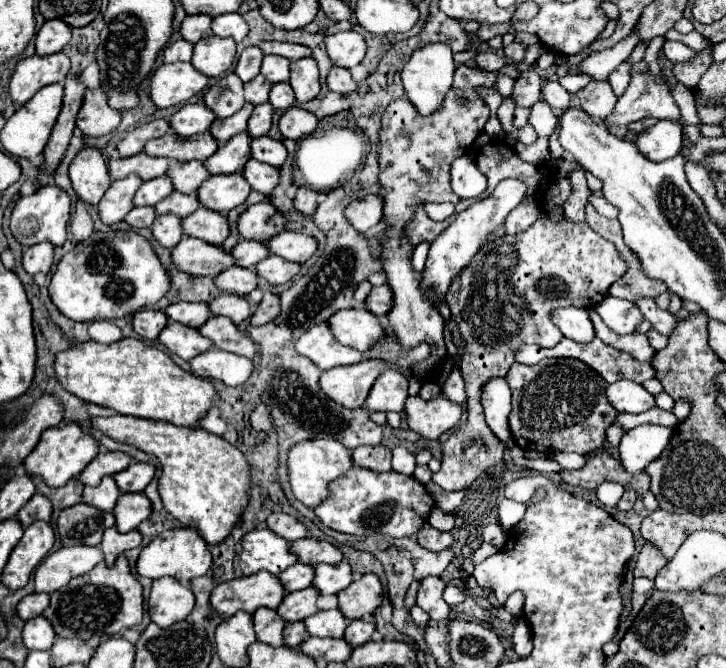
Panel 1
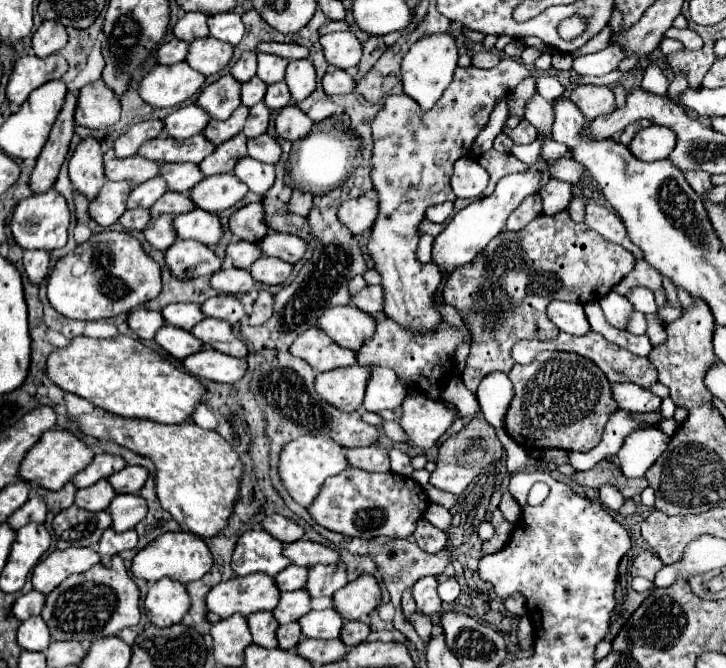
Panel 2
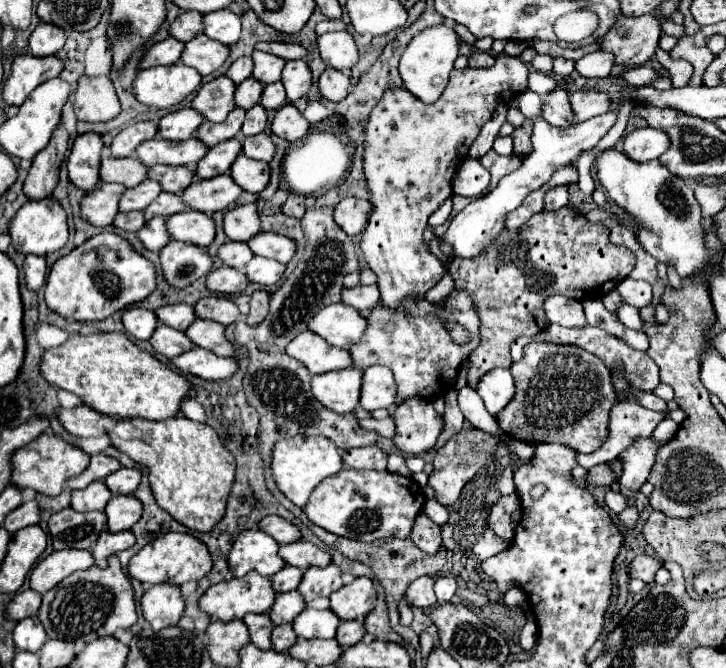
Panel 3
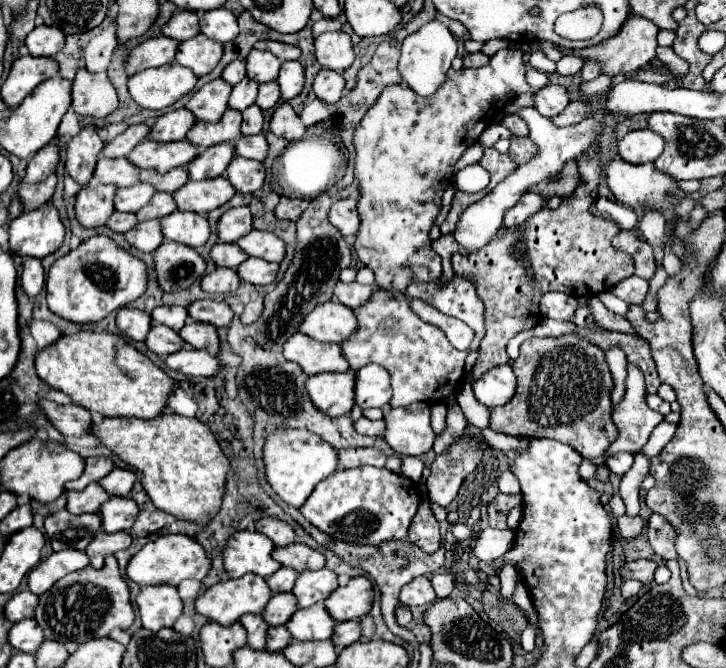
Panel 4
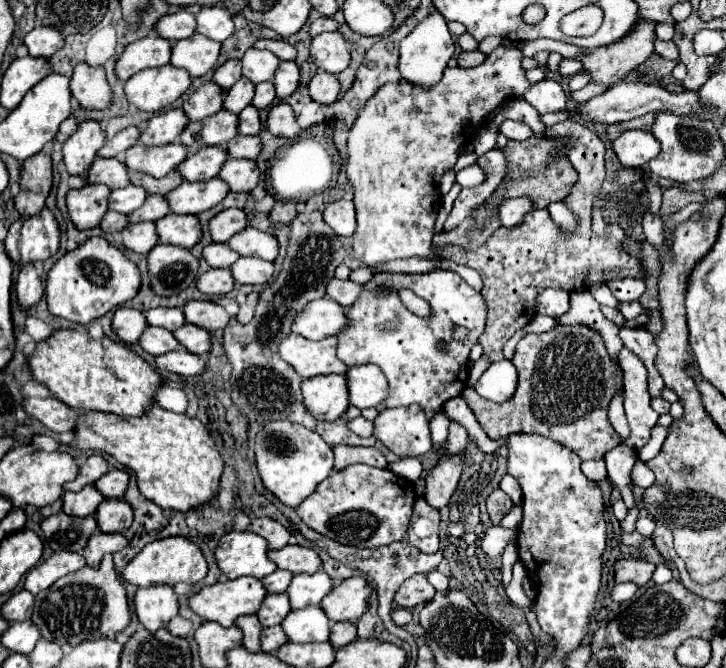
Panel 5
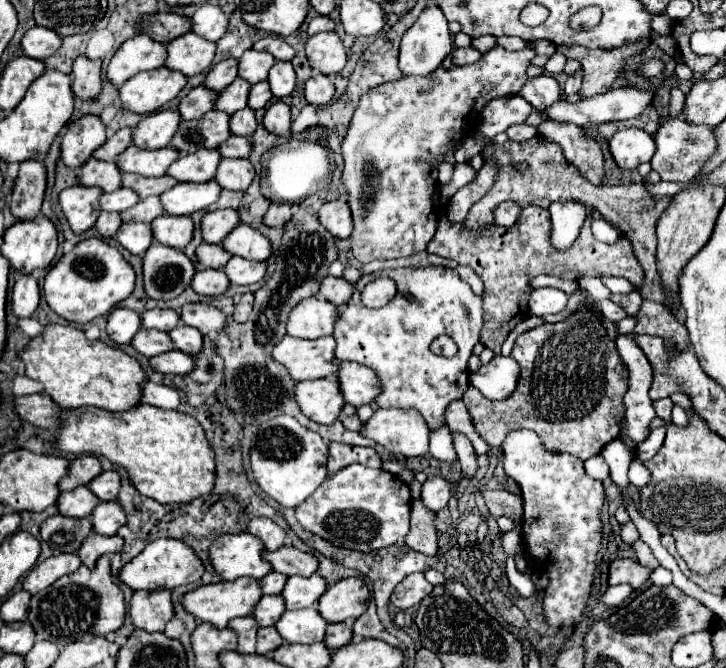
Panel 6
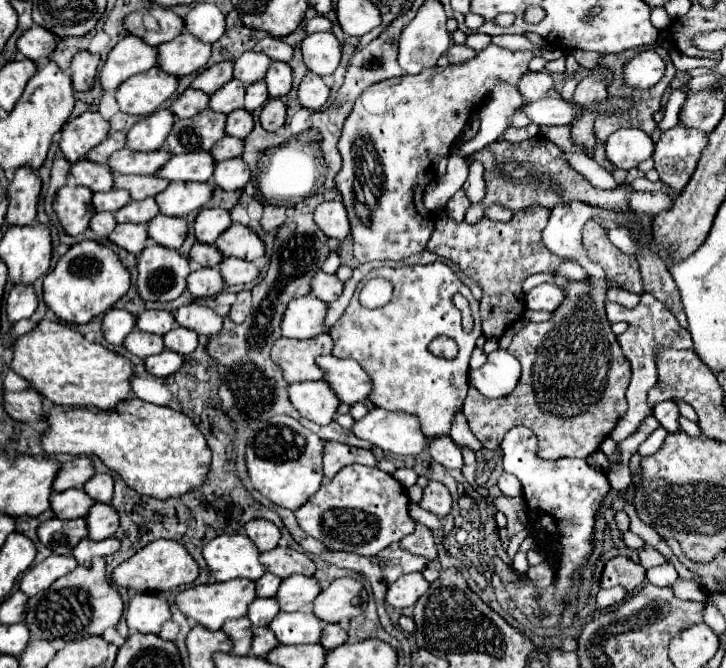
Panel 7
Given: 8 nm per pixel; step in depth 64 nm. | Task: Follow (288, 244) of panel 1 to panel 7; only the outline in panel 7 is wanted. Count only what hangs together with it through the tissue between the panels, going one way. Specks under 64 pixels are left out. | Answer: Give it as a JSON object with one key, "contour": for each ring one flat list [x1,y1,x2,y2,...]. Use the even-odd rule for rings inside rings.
{"contour":[[232,224,226,228,218,236,216,248,224,256,236,256,242,260,258,260,264,256,264,242,248,226,242,224]]}

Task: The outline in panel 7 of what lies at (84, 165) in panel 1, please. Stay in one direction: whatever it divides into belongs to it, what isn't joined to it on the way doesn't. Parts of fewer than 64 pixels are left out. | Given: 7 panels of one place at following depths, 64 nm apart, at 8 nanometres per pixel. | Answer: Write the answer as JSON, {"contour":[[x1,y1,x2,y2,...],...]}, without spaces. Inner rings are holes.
{"contour":[[84,112,78,118,72,118,62,128,60,148,68,162,80,160,86,152,98,146,110,130,110,122,100,116,100,112]]}

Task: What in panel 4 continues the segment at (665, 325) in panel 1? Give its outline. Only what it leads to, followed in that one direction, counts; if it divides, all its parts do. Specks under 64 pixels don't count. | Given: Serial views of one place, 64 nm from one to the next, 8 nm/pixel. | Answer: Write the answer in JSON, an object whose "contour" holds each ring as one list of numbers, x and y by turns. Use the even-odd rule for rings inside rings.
{"contour":[[630,276,628,280,622,280,620,284,616,284,614,294,628,304,642,304,644,296,648,294,648,280]]}

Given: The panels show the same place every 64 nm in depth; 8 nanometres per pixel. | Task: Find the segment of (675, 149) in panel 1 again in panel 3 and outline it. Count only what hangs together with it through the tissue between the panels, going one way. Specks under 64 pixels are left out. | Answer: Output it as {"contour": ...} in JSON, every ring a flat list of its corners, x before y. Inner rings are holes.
{"contour":[[642,128,624,138,622,152,634,162,650,162,660,158,668,150,668,136,662,130]]}

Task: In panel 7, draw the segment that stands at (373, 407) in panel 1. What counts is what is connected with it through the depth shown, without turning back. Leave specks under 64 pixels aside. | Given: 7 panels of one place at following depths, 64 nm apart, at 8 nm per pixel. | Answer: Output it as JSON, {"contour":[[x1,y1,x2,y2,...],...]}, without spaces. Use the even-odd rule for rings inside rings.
{"contour":[[318,356,316,364,324,372,324,380,332,388,332,392,338,396,340,402,354,404,360,400,366,400,372,386,368,374,360,368,356,360,342,360,336,356]]}

